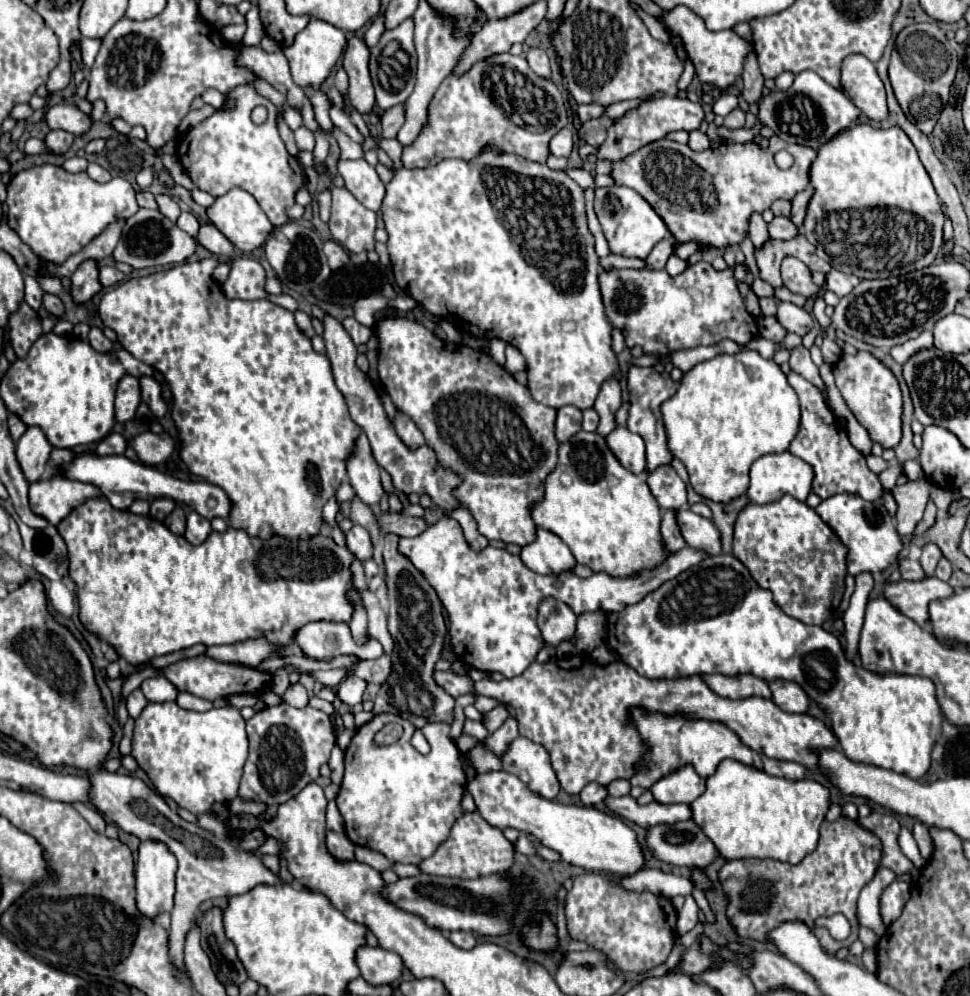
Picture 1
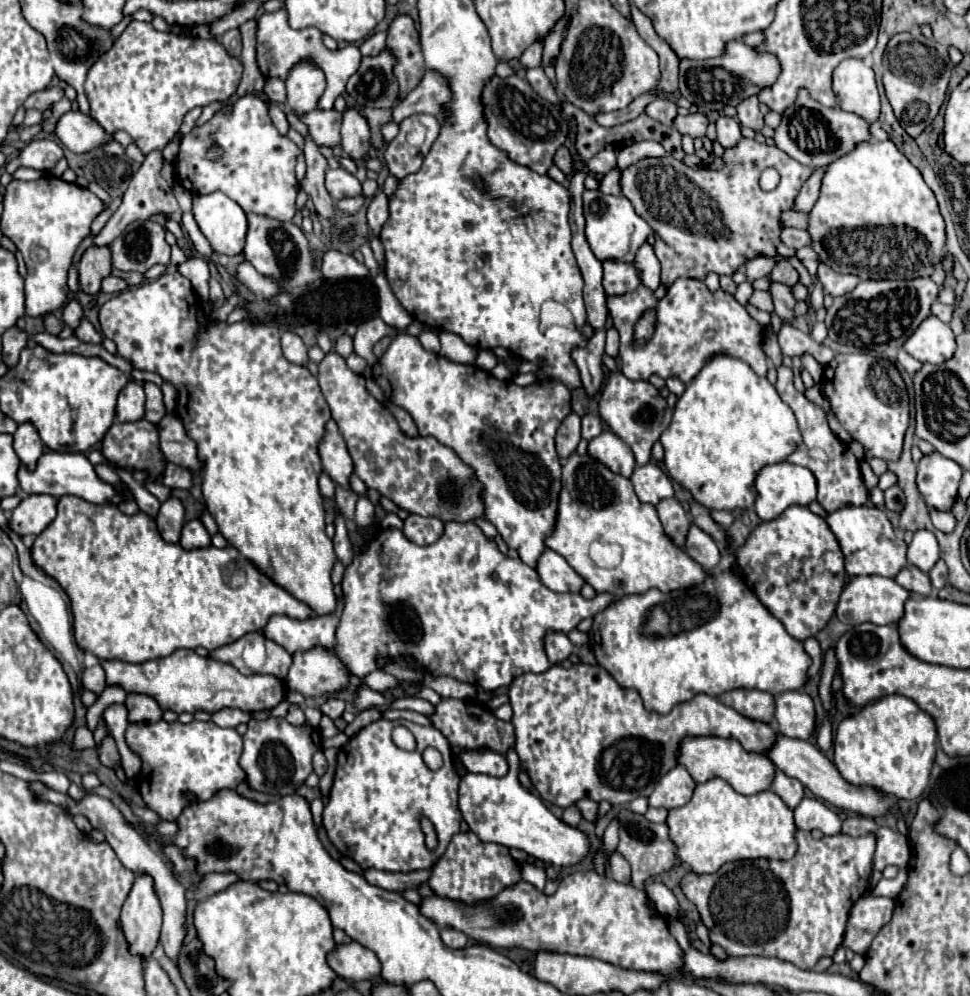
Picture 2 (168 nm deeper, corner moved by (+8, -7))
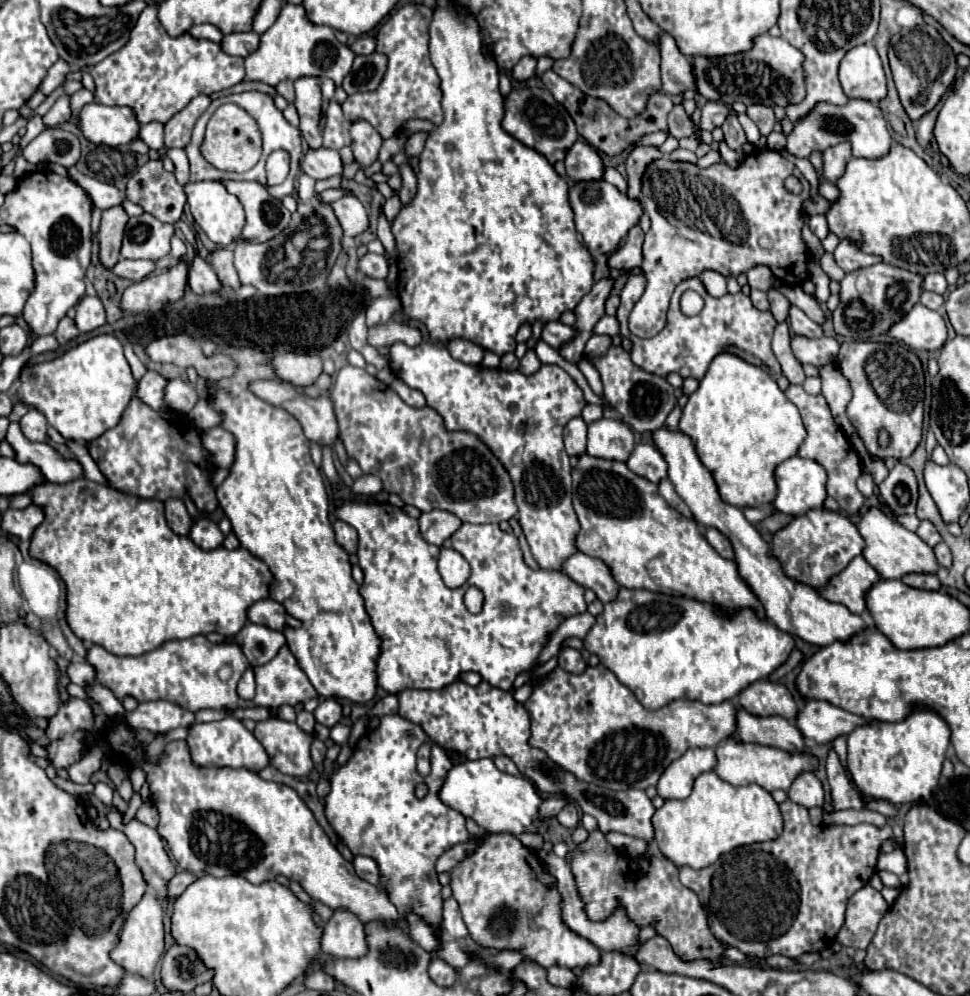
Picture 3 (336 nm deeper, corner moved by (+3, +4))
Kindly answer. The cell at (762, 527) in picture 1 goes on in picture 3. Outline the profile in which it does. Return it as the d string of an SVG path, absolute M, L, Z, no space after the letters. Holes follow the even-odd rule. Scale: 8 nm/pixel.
M824 506L812 508L800 516L792 516L792 520L774 532L770 540L770 556L780 562L784 574L814 590L826 586L836 574L840 574L852 562L852 558L862 552L862 548L864 540L854 522L840 512L826 510Z

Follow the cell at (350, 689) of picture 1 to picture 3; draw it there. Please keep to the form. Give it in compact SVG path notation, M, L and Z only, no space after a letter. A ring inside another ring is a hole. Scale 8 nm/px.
M326 698L326 700L322 700L318 704L318 708L314 710L314 716L316 716L318 722L322 722L322 724L326 724L330 728L342 718L342 706L340 706L340 702L336 698Z

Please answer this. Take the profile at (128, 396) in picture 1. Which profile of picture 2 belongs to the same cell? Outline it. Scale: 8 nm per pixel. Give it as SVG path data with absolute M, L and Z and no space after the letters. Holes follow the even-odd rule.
M129 381L127 387L119 393L117 401L117 419L119 421L139 421L145 415L145 391L137 381Z

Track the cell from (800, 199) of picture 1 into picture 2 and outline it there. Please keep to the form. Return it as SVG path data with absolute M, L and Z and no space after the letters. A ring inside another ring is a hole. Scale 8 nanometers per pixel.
M819 167L813 171L813 175L805 181L803 189L799 191L797 199L795 199L795 209L797 211L803 211L803 213L809 213L811 207L815 205L817 197L819 197L819 191L821 191L821 177L825 175L825 167Z

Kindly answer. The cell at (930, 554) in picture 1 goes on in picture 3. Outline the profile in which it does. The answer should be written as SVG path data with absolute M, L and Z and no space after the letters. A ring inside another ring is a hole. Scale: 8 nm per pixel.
M922 520L922 522L920 522L920 526L918 526L918 530L916 530L916 534L918 534L918 536L920 536L920 540L924 540L930 548L934 548L936 544L940 544L940 542L942 542L942 536L938 534L936 526L934 526L930 520Z

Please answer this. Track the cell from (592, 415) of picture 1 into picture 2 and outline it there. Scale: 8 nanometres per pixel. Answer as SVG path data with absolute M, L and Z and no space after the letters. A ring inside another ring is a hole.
M583 415L581 417L581 433L583 433L585 441L591 441L601 431L603 431L603 427L601 427L601 419L597 415Z

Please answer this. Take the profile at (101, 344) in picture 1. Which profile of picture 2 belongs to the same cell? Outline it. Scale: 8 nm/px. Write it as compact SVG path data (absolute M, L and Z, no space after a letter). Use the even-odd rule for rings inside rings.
M87 317L81 319L79 327L75 329L75 337L77 337L79 341L83 341L83 343L101 343L101 335L95 331L93 323L91 323Z

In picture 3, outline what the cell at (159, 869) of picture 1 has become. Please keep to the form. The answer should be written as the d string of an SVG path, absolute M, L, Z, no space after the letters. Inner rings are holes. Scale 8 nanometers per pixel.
M146 892L142 896L142 900L130 910L124 926L122 926L122 934L120 934L120 944L112 950L112 960L118 962L126 972L132 972L132 974L142 974L146 978L152 976L162 952L164 952L164 926L162 926L162 920L164 920L164 912L162 912L162 906L156 898L154 892Z

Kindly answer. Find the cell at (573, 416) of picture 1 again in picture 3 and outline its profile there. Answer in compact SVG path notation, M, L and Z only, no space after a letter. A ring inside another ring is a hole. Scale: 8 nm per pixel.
M578 416L572 418L564 428L564 446L570 456L584 454L586 452L586 422Z

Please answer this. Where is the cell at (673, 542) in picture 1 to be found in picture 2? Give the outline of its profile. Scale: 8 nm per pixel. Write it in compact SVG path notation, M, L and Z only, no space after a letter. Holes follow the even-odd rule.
M675 497L661 499L657 505L657 513L663 523L665 533L671 535L671 539L679 547L683 547L687 541L687 531L689 531L689 521L687 521L687 513L685 513L683 505Z

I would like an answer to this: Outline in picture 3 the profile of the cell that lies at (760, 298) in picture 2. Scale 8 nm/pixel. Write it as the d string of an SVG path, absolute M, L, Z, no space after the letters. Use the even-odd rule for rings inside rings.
M770 288L768 290L768 300L770 300L770 310L774 314L774 318L778 322L784 322L788 318L788 308L790 308L790 302L776 290L776 288Z

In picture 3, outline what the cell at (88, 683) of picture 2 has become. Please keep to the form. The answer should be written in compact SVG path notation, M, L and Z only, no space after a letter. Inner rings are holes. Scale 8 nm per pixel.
M80 662L80 664L70 664L68 666L68 676L74 684L78 686L92 686L96 682L96 668L88 662Z

